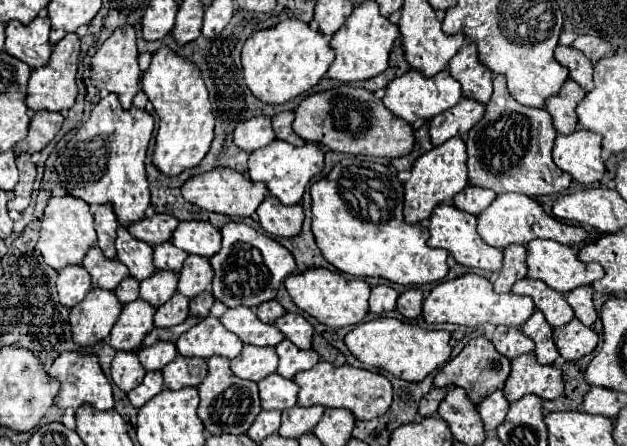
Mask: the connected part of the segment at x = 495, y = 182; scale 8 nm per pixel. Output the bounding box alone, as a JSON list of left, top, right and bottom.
[466,78,572,196]

